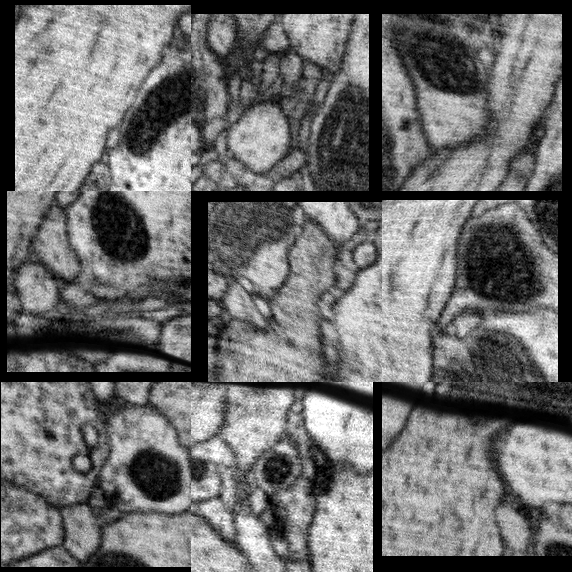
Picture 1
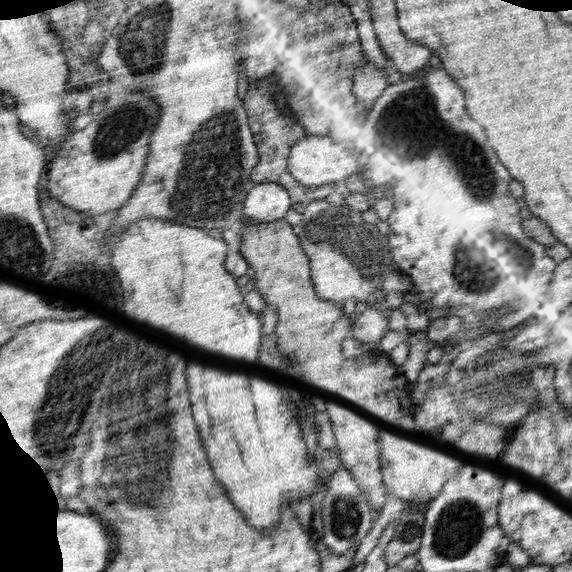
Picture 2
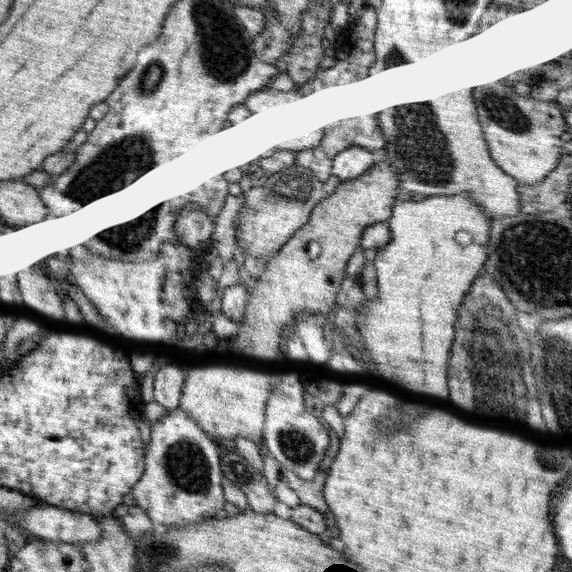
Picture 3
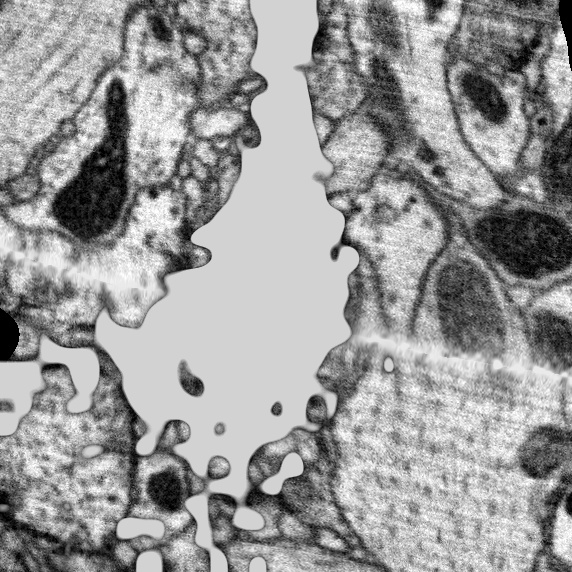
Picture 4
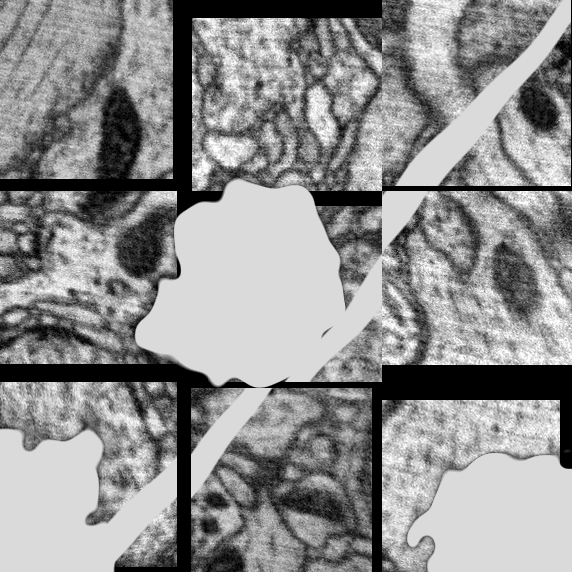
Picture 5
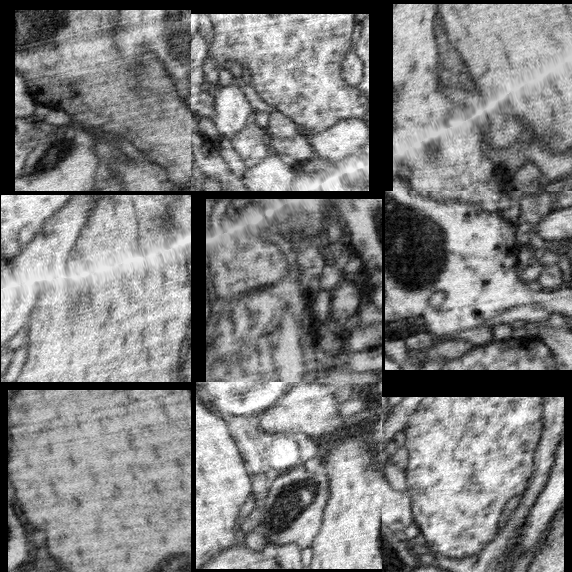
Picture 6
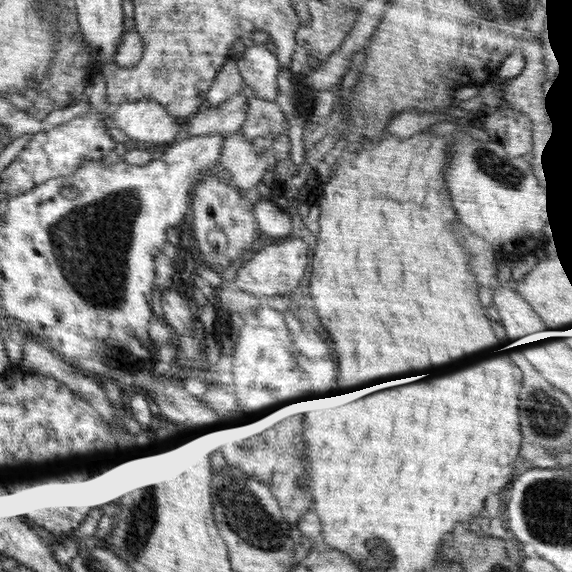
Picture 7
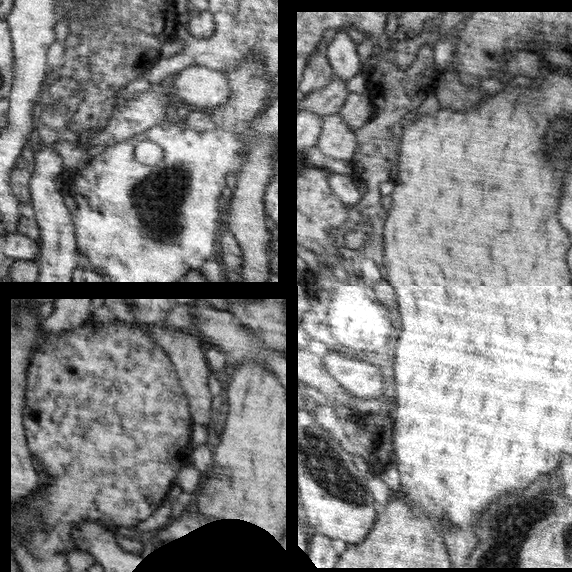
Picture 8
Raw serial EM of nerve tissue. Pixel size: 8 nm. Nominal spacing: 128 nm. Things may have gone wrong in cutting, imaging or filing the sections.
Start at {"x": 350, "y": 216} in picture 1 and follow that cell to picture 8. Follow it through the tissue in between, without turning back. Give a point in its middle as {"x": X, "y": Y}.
{"x": 343, "y": 54}

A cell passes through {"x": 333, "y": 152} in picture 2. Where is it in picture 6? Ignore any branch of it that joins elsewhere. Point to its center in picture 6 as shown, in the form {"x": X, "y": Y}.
{"x": 346, "y": 138}

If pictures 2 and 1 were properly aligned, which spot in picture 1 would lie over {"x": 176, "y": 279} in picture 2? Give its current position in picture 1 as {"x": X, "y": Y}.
{"x": 389, "y": 259}

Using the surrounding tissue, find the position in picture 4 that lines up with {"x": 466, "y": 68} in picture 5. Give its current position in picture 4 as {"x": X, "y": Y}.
{"x": 449, "y": 91}

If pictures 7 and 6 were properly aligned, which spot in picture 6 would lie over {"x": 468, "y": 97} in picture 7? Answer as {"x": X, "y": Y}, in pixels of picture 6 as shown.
{"x": 57, "y": 113}

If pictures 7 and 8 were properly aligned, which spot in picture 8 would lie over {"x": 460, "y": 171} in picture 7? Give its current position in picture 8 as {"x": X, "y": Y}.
{"x": 552, "y": 157}

